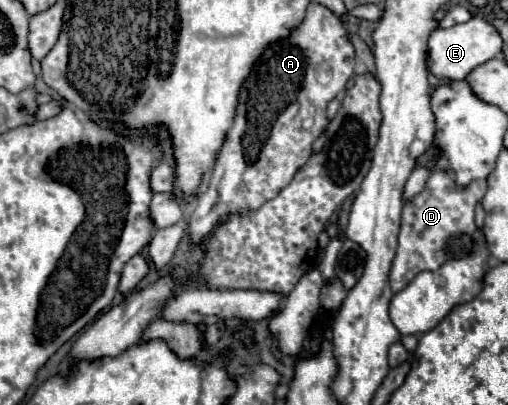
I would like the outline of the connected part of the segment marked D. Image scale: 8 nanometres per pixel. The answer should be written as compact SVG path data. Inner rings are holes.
M433 171L425 183L425 189L419 195L405 201L399 231L399 247L389 273L393 293L405 289L407 283L413 281L413 277L419 275L421 271L439 269L447 259L451 237L469 235L477 229L473 211L477 201L481 201L485 195L483 187L487 191L487 183L483 179L477 179L467 187L459 189L453 171Z

